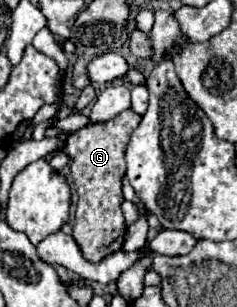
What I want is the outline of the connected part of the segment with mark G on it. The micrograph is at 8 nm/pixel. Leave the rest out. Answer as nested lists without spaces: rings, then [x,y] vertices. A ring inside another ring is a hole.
[[[124,110],[110,122],[88,124],[82,130],[68,134],[64,144],[54,152],[46,154],[44,160],[52,160],[58,152],[70,156],[70,174],[78,192],[76,206],[76,224],[74,224],[74,240],[86,262],[100,262],[106,256],[118,252],[126,238],[126,222],[120,210],[122,196],[122,178],[126,172],[124,150],[130,142],[130,134],[140,124],[140,116],[132,110]]]

